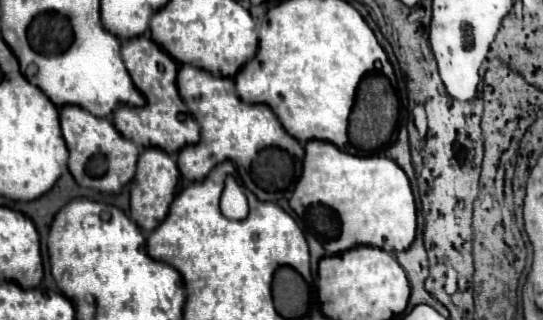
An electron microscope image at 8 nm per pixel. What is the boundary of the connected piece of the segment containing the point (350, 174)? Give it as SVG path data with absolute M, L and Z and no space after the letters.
M306 142L304 146L306 156L304 156L304 170L302 178L298 180L298 186L292 194L290 206L296 208L296 216L304 224L306 230L312 228L314 236L318 242L324 246L328 254L338 254L342 250L360 246L360 244L372 244L378 246L386 252L400 252L406 250L416 234L416 204L414 204L414 194L410 190L408 178L404 170L390 158L383 154L371 156L354 156L336 146L330 146L328 142Z

